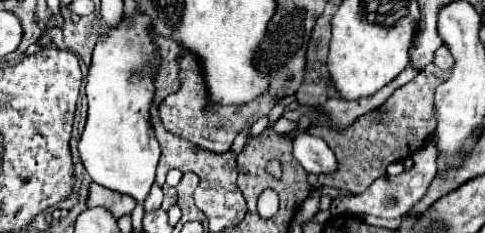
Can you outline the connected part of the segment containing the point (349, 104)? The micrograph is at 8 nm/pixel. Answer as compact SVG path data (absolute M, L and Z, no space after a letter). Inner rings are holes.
M411 65L411 67L407 67L399 77L395 77L391 83L387 83L383 89L379 89L379 93L369 95L369 97L363 97L363 99L355 99L355 101L347 101L347 99L345 99L345 101L343 101L343 99L339 99L339 97L331 97L331 99L323 105L323 111L329 115L329 119L333 121L335 127L343 129L343 127L351 125L355 119L359 119L361 115L369 113L371 109L383 105L383 103L393 95L395 89L403 87L405 83L409 83L417 73L419 73L419 69Z

